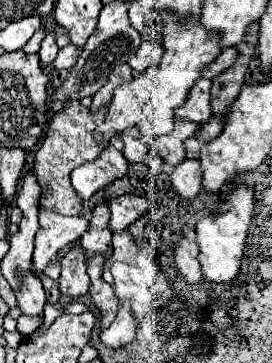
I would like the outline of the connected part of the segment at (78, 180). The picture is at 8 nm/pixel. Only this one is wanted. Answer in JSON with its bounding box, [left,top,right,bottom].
[72,147,128,201]

